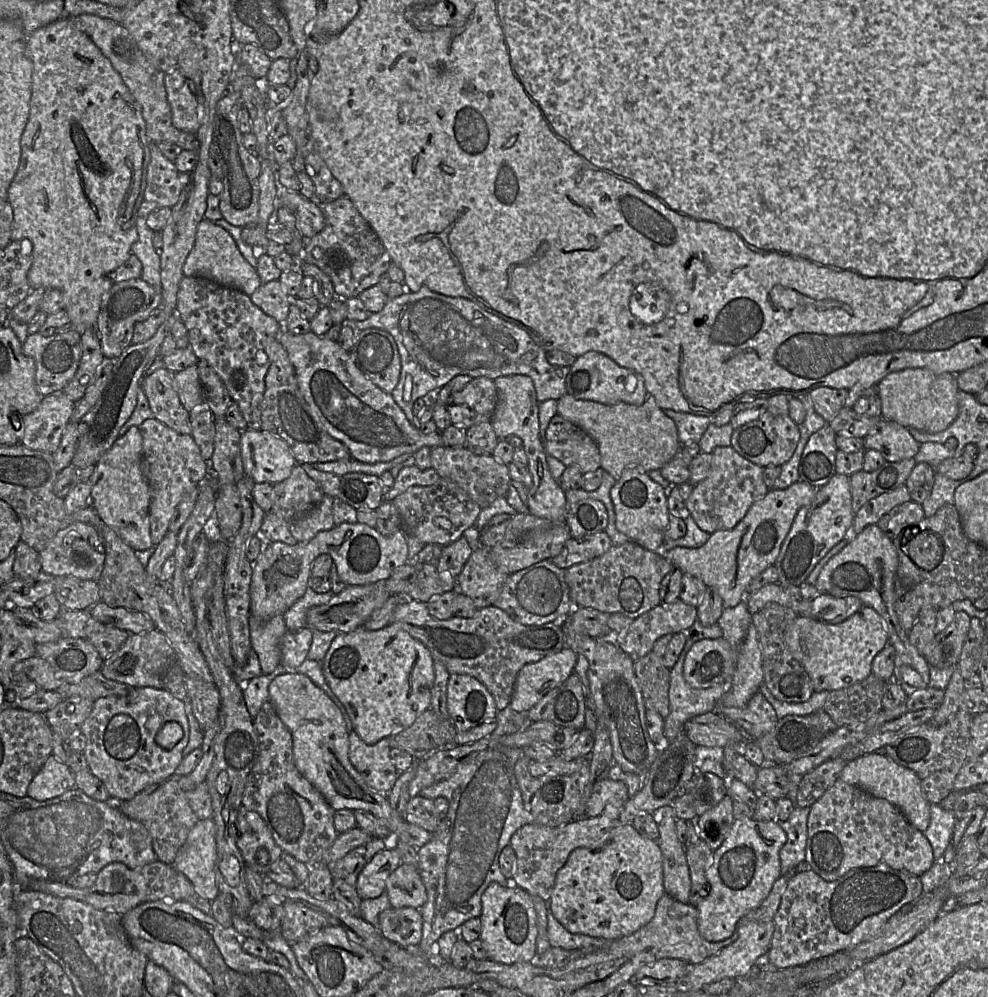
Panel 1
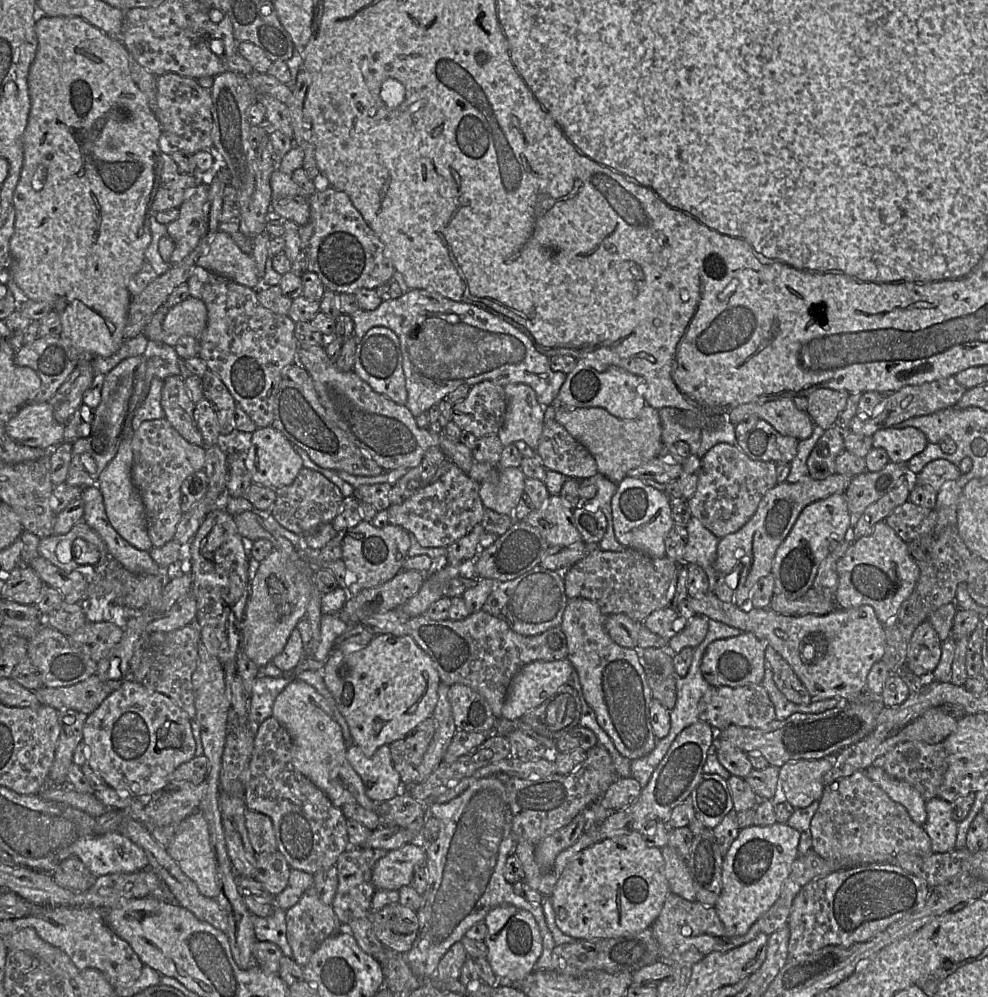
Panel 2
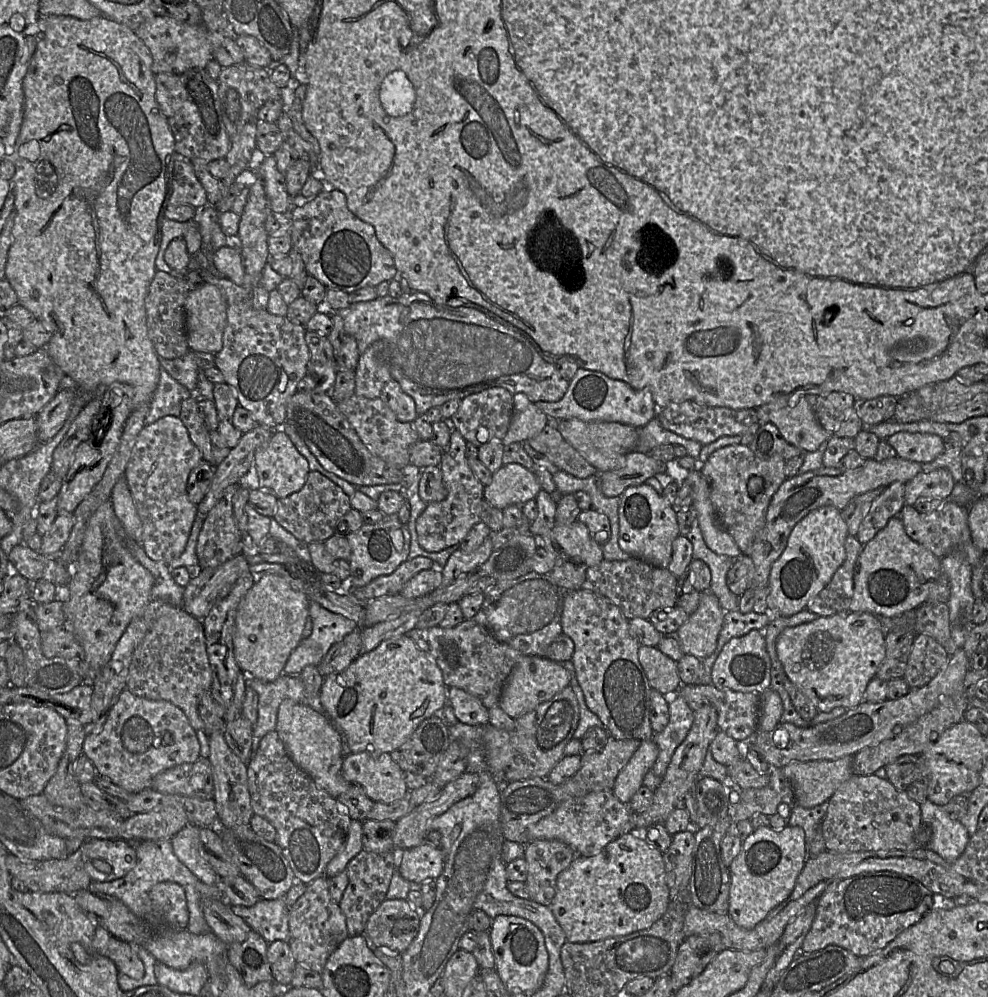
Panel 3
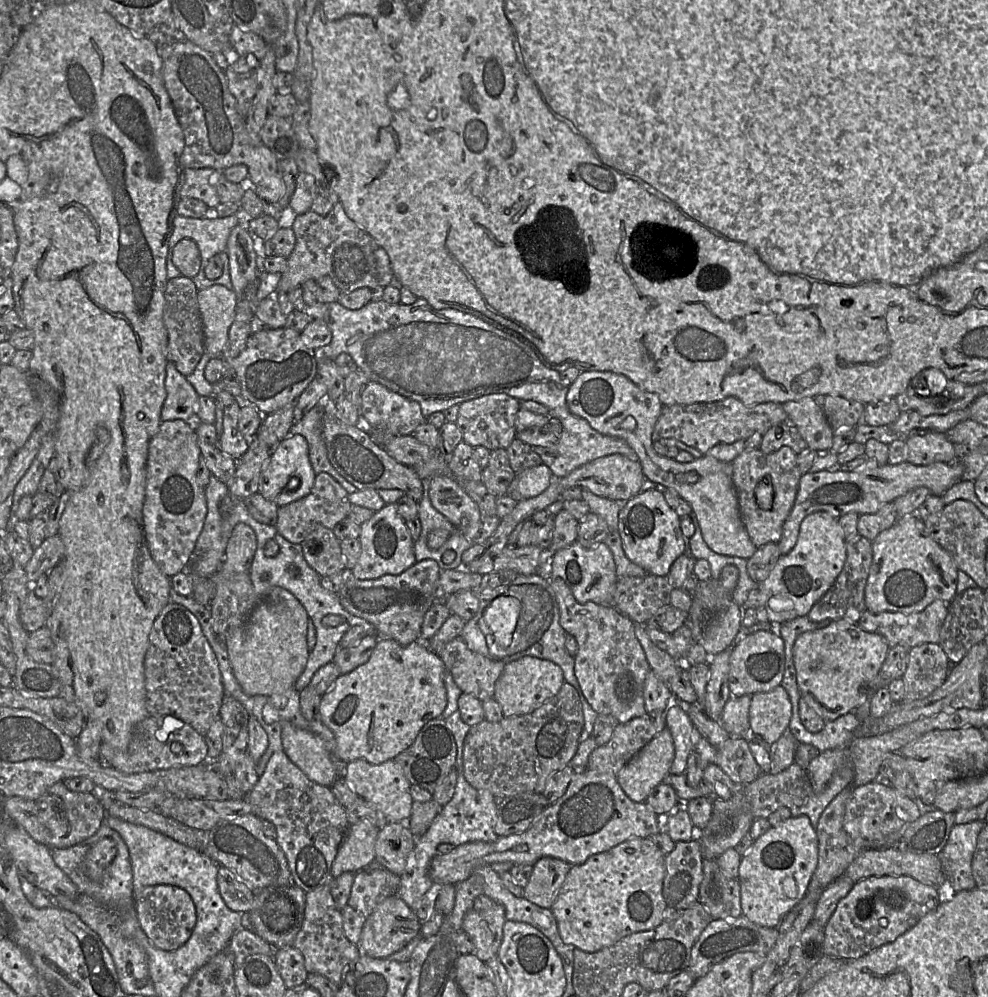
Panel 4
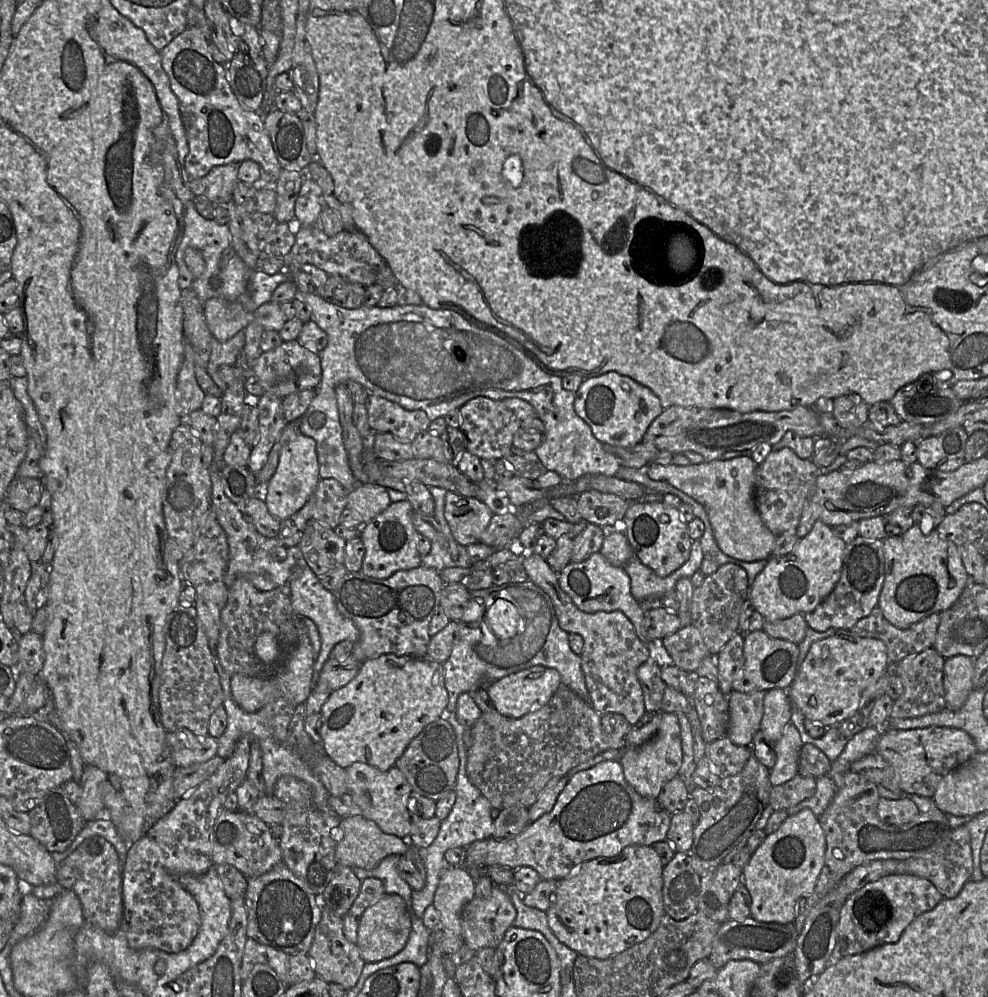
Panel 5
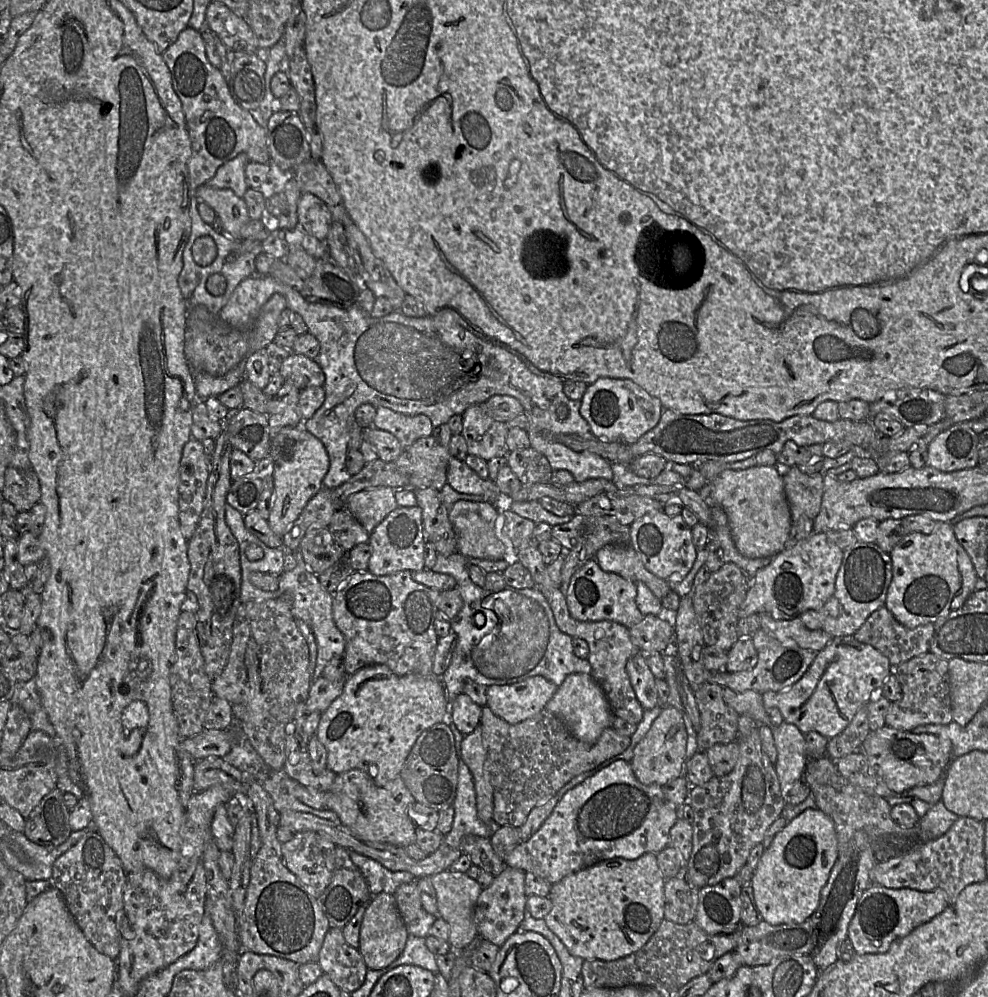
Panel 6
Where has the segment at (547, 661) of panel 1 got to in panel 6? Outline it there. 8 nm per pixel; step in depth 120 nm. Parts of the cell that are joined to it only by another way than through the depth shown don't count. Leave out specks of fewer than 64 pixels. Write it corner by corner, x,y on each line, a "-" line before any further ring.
543,676
510,685
493,685
487,689
487,706
506,722
517,724
545,709
557,688

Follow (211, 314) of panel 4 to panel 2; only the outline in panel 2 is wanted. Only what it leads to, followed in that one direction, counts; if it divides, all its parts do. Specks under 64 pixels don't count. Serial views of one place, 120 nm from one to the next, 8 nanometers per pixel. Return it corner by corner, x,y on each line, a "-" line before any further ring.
189,297
166,314
162,342
174,346
183,336
199,340
207,325
207,308
199,299

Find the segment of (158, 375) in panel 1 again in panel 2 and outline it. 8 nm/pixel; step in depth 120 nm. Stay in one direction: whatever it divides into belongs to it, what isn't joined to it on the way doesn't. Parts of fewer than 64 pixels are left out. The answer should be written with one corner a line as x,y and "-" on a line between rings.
172,375
163,380
161,405
165,419
188,442
204,446
194,411
195,403
191,400
181,375

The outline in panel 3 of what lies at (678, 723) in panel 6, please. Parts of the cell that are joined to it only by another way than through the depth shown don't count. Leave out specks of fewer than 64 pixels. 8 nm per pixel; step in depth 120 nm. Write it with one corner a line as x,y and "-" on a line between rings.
653,739
643,741
630,761
618,774
613,788
615,796
628,804
634,794
643,785
645,775
652,770
659,754

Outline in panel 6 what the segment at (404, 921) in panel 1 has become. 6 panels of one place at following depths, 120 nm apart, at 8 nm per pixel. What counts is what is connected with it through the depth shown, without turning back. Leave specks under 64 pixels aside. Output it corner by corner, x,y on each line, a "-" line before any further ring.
382,892
373,896
363,917
358,948
368,969
382,969
395,961
404,950
408,935
394,895

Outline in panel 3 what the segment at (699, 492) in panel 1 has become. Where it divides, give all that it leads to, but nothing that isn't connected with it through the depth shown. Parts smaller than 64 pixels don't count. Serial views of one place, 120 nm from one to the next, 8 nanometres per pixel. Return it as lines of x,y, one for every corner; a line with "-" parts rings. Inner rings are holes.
728,445
714,451
704,464
698,464
710,486
710,499
718,523
732,536
744,555
749,556
753,541
766,524
766,513
770,501
785,475
786,460
779,454
768,459
758,458
748,446
-
760,476
764,480
764,491
754,498
748,494
747,484
751,477

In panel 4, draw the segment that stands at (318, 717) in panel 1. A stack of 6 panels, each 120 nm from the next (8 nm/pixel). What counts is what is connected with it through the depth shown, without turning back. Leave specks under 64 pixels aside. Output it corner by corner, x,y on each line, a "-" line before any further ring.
291,722
282,726
282,745
287,757
313,782
332,788
339,770
324,741
316,734

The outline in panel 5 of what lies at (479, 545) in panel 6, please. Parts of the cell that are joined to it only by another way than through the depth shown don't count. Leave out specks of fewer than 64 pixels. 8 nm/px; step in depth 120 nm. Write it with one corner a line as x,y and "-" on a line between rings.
448,491
445,496
444,516
455,540
464,546
480,542
493,512
477,498

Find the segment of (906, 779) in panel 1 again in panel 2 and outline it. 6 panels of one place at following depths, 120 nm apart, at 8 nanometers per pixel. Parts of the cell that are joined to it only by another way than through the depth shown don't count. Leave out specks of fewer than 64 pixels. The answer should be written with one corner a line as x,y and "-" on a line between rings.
871,765
864,770
864,773
893,801
902,804
916,824
921,826
925,824
927,820
926,801
914,787
891,777
882,767

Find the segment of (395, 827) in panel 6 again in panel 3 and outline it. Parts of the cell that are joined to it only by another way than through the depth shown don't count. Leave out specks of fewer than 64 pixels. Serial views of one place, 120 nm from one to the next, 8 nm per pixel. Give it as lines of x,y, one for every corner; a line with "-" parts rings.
351,753
344,759
343,775
351,784
360,785
374,802
391,804
409,796
405,772
390,753
378,758
367,753

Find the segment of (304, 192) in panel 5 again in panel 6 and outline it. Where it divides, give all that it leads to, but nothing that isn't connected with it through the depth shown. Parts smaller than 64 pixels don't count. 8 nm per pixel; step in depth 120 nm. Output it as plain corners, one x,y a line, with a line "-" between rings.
302,193
297,205
298,223
306,234
314,239
326,241
332,214
320,198
310,193

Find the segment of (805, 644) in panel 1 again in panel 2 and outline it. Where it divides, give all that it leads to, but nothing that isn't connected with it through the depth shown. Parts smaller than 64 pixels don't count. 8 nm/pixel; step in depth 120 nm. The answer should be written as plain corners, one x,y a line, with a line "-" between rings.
712,592
687,600
696,615
722,622
742,632
753,633
758,640
774,648
792,667
813,701
848,699
862,693
866,689
871,667
882,660
885,653
885,626
869,605
848,610
837,609
823,616
794,616
768,608
753,608
751,605
739,608
733,603
722,602

